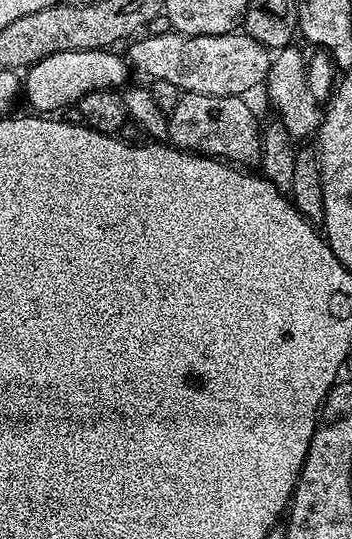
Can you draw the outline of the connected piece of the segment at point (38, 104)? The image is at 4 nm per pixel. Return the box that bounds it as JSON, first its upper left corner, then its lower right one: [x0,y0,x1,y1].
[22,48,130,114]

